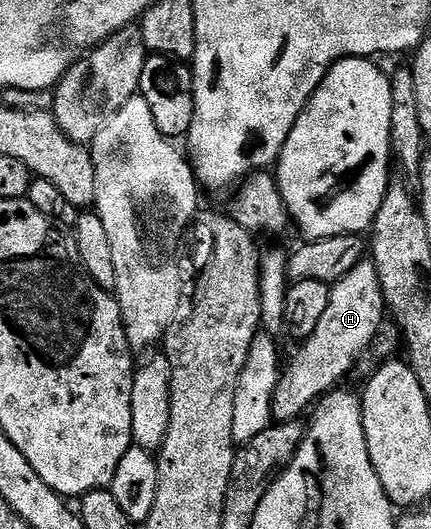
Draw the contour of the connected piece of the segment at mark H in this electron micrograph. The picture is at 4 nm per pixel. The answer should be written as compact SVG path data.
M371 259L361 260L358 266L354 266L354 270L350 270L350 274L346 274L346 278L342 278L338 283L331 285L331 289L330 302L322 314L322 319L318 321L314 334L310 334L310 338L299 345L300 353L293 358L292 365L289 368L287 365L286 371L281 375L280 383L272 398L273 421L283 422L301 419L305 415L303 412L308 407L309 411L321 397L333 391L339 385L336 383L359 362L360 355L371 346L372 339L380 332L380 323L383 322L384 316L386 320L382 286L378 282L376 265L372 263Z

